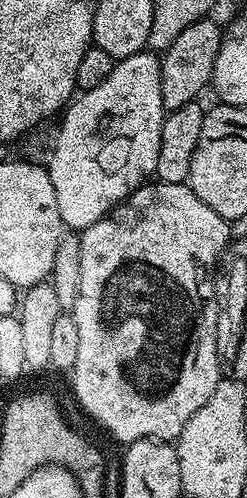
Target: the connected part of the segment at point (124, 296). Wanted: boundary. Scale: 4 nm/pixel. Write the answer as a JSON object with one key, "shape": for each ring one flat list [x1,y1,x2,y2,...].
{"shape":[[146,182,141,185,140,188,136,188,131,195,121,203,115,205,112,210,107,213,99,222,95,222,89,228,84,229,80,233,81,237,81,253,79,254,79,263,81,272,83,273,83,279,79,281,79,298,75,302,75,306,71,310,75,327,79,330,79,355,75,357,75,366,71,370,71,376,73,376,73,392,77,395,77,400,81,403,81,408,90,416,93,420,98,420,111,435,117,440,122,440,122,445,128,446,136,442,136,440,164,440,166,442,176,441,180,432,184,428,184,424,188,419,215,392,215,386,223,378,221,371,221,359,217,353,217,293,215,291,215,269,226,251,229,240,229,228,231,228,230,221,224,220,219,214,215,214,215,210,211,210,211,206,207,206,207,202,203,202,203,198,199,198,192,190,188,188,188,185,182,184,163,184,160,182]]}

